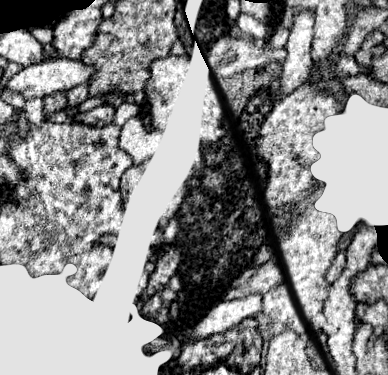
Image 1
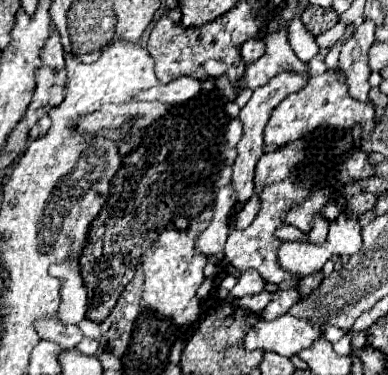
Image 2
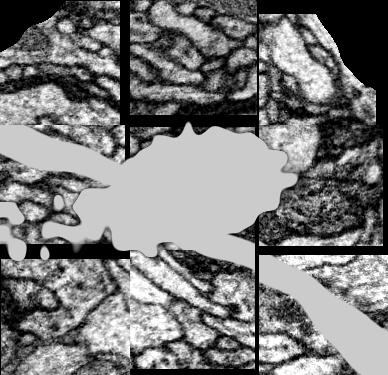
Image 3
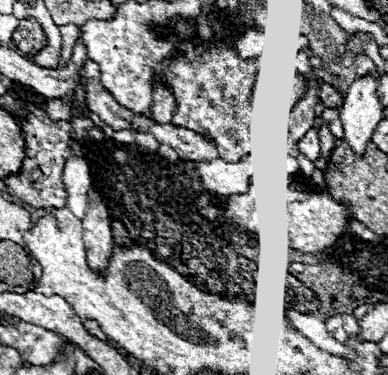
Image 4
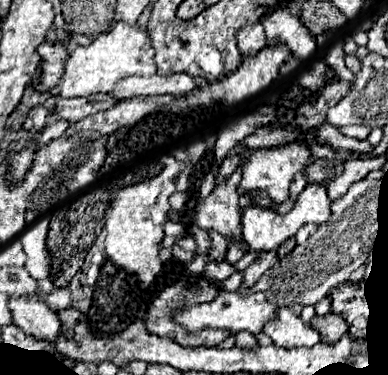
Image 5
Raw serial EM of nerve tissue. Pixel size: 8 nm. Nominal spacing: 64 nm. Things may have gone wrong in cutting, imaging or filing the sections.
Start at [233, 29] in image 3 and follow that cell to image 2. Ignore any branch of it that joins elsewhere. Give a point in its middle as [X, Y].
[281, 301]

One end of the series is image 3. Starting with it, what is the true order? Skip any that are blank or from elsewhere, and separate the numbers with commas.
3, 5, 2, 4, 1

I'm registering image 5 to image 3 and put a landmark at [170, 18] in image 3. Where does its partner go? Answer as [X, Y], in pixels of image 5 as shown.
[305, 212]

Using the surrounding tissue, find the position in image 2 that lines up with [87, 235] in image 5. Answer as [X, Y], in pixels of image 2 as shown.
[120, 278]

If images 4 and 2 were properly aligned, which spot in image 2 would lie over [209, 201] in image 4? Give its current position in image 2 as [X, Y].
[185, 222]

